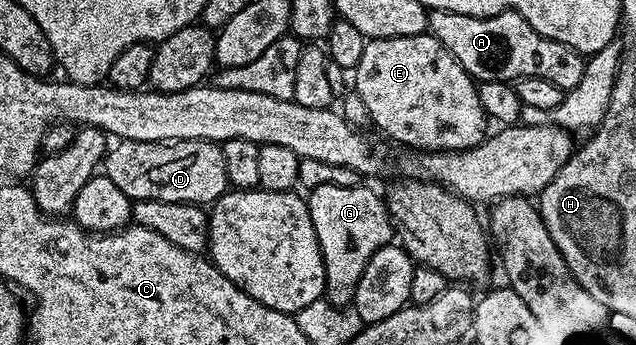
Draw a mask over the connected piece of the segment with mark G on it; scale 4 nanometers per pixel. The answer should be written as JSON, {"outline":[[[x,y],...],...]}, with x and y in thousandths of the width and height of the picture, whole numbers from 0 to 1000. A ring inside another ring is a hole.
{"outline":[[[497,539],[486,548],[484,588],[491,655],[506,739],[506,768],[513,797],[511,867],[530,887],[544,887],[557,867],[557,841],[563,826],[579,748],[591,736],[605,707],[615,704],[619,655],[607,606],[607,583],[582,545],[571,539]]]}

